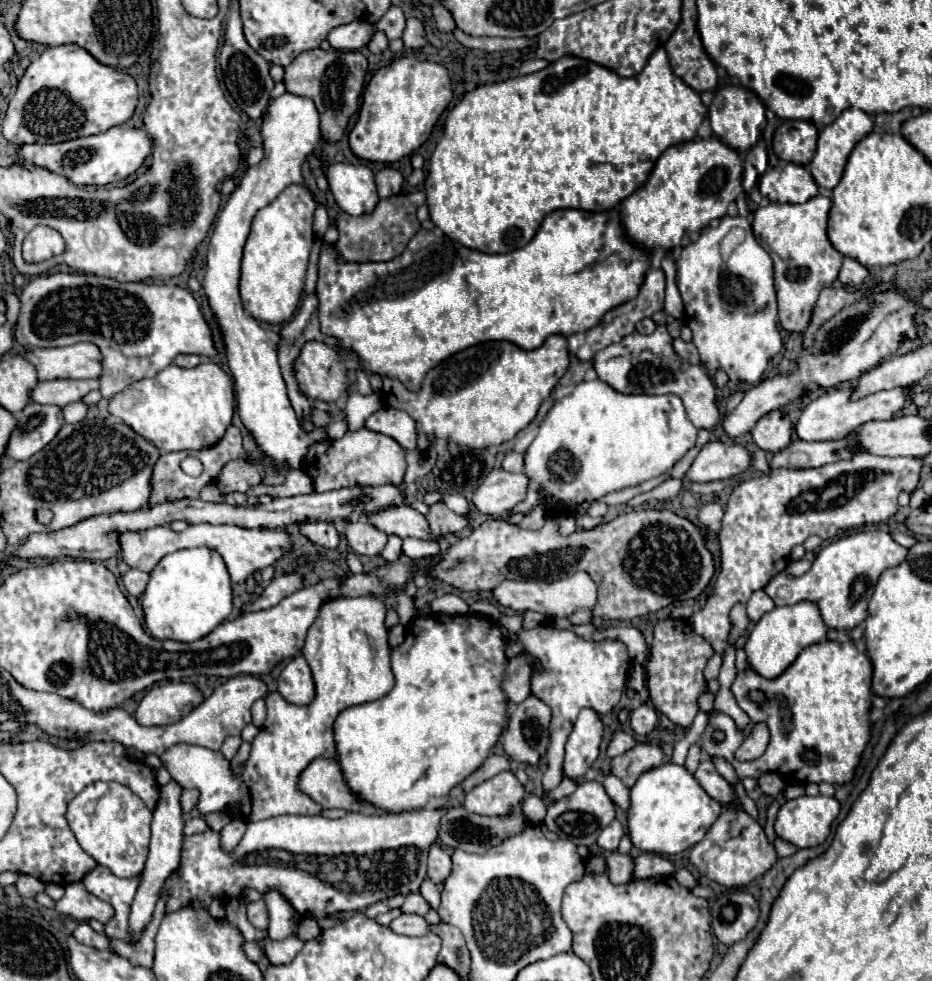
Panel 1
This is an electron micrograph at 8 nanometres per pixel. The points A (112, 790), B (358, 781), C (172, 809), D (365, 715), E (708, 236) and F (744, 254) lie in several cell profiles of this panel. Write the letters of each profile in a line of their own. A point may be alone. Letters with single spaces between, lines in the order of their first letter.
A
B D
C
E F

